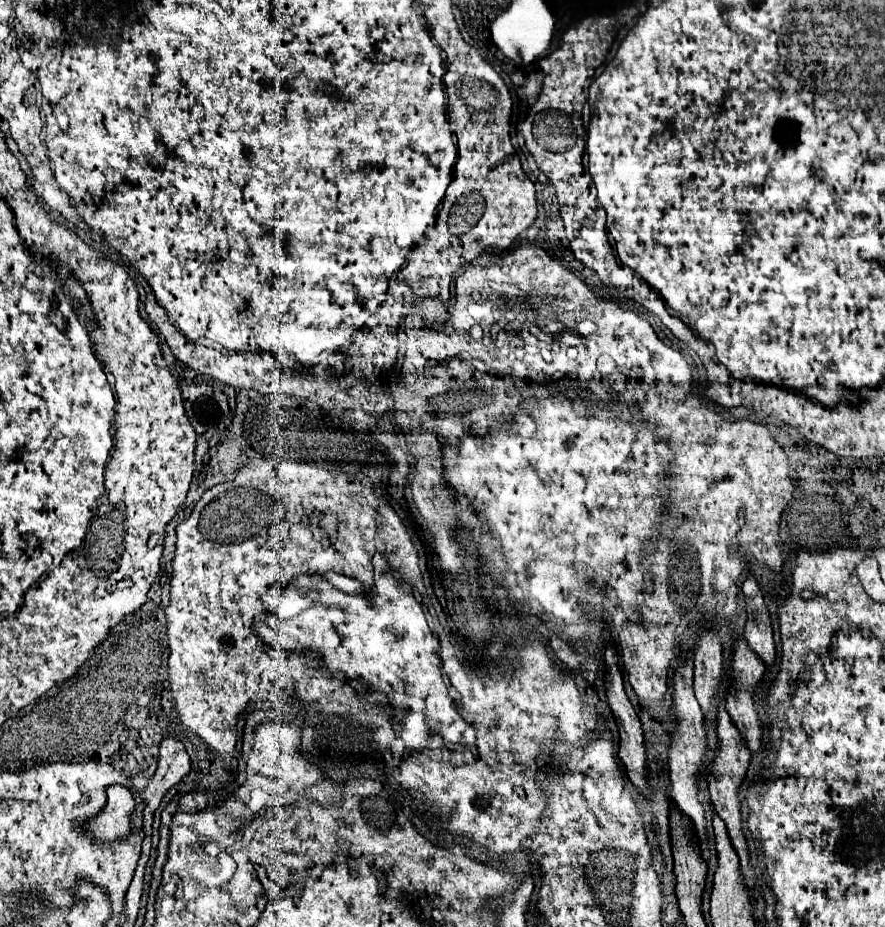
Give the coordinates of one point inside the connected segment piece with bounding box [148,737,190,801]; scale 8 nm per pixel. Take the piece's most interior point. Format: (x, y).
(174, 764)

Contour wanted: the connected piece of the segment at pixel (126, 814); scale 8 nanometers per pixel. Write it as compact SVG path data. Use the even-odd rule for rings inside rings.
M114 787L108 789L108 803L104 811L86 823L86 831L94 839L102 841L116 841L130 833L130 813L134 811L134 795L130 789Z

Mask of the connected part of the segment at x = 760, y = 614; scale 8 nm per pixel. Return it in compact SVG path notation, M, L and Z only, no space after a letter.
M748 575L748 579L742 583L742 591L746 597L746 613L748 613L744 639L766 665L772 665L776 657L776 647L772 639L772 623L770 623L770 615L754 575Z

